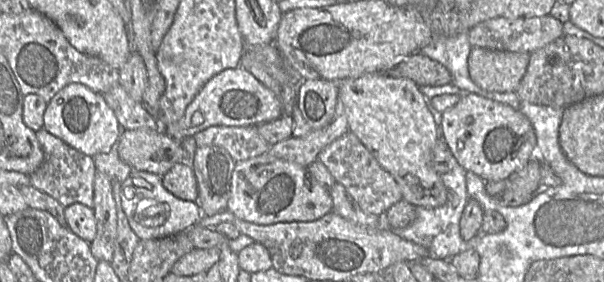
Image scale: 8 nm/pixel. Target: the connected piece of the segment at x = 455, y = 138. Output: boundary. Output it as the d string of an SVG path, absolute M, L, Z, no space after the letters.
M474 93L461 95L453 107L440 114L440 128L443 139L457 162L467 172L476 174L485 182L505 180L536 156L536 135L529 119L519 109Z

